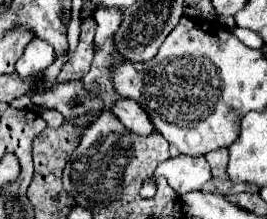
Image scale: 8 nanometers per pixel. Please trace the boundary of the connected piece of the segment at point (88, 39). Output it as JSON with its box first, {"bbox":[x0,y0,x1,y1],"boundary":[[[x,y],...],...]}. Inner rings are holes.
{"bbox":[56,21,96,83],"boundary":[[[94,21],[82,23],[78,49],[74,51],[74,57],[68,63],[64,63],[64,67],[62,67],[56,83],[78,81],[78,79],[82,79],[88,73],[92,57],[94,57],[94,31],[96,31],[96,23]]]}

